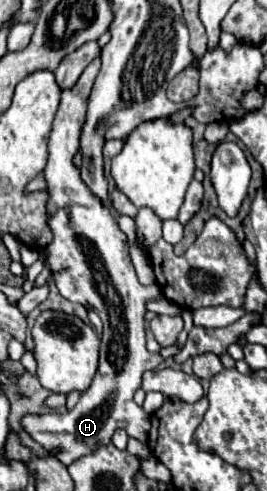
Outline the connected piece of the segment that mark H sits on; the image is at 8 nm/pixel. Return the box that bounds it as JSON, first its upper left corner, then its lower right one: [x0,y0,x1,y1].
[23,59,163,465]

